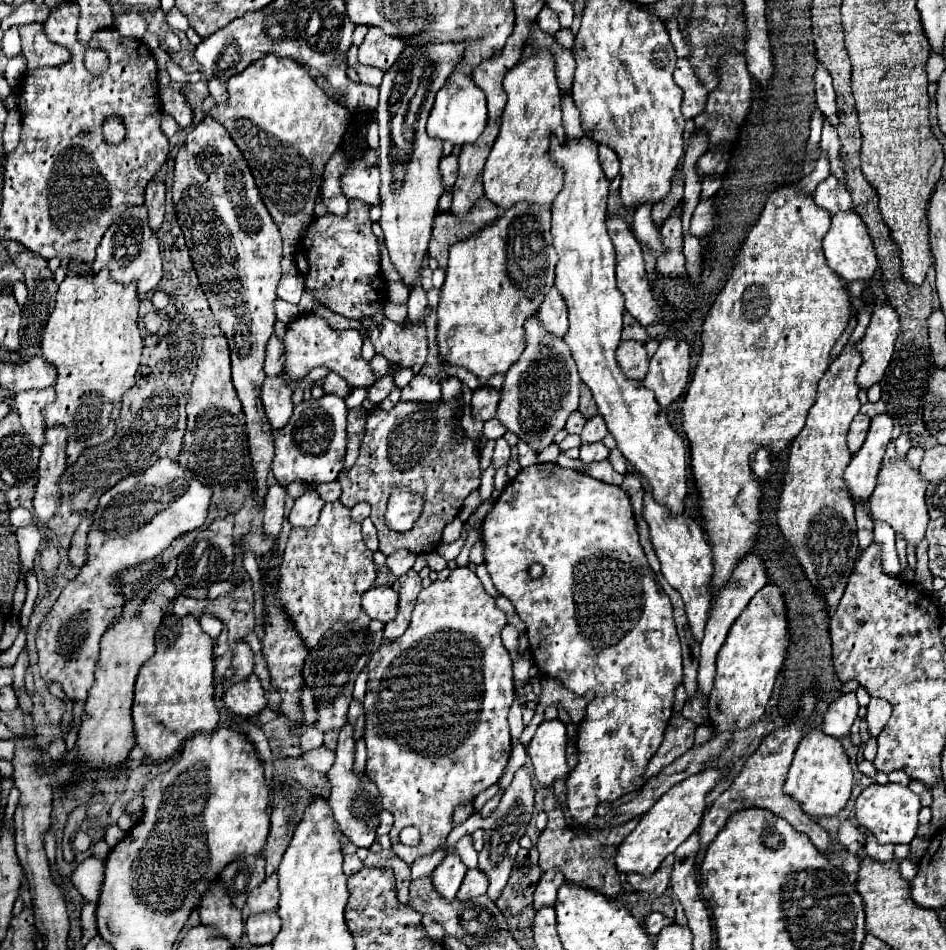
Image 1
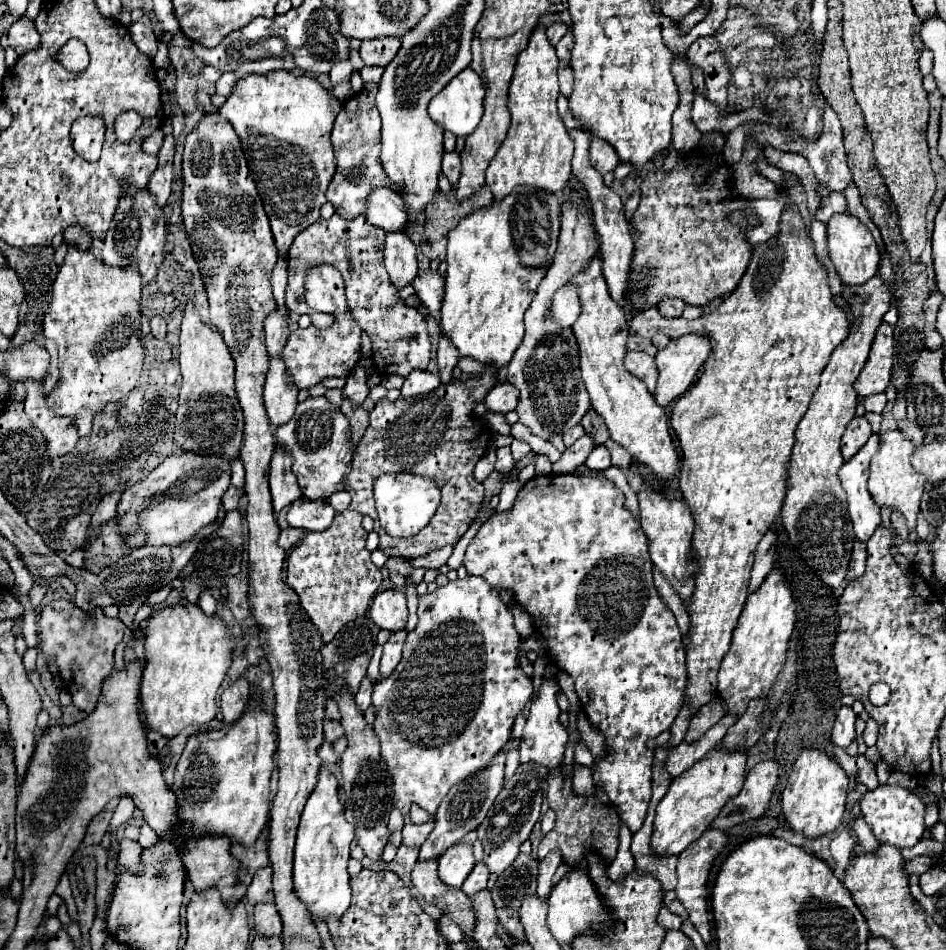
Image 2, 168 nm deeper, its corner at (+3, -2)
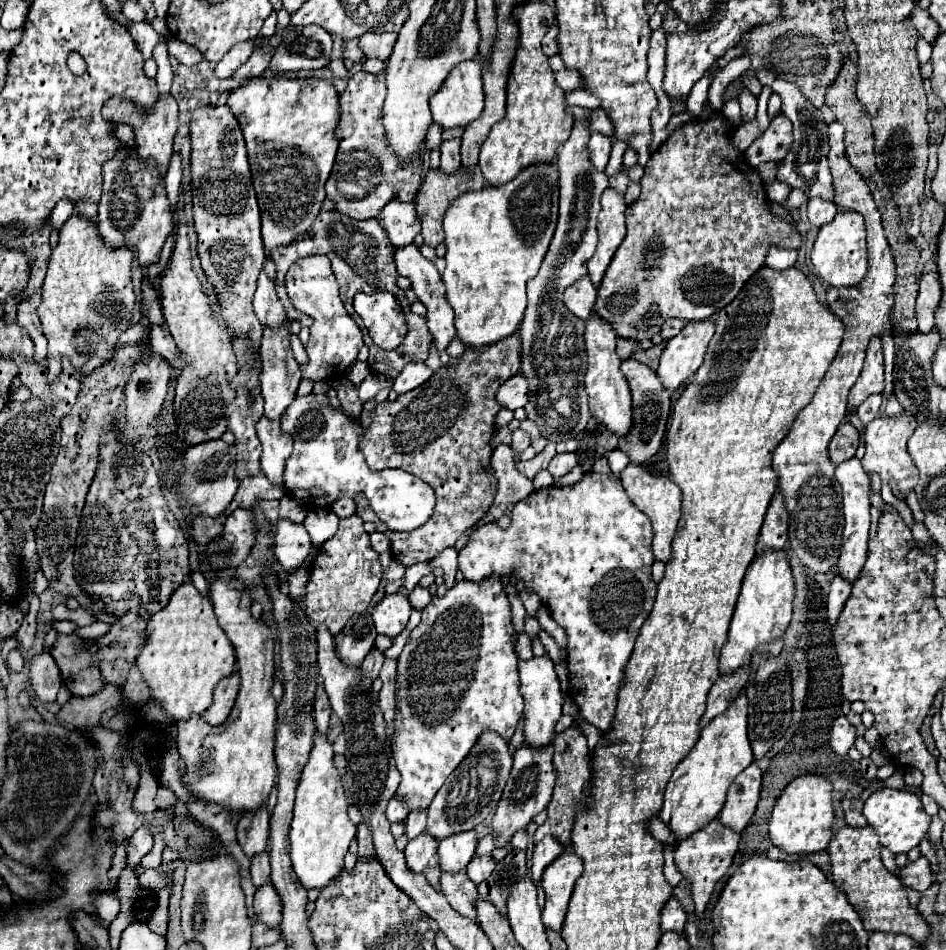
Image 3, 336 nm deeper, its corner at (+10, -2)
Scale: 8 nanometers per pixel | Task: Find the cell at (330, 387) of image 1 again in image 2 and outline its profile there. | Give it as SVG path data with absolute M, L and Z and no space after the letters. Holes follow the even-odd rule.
M358 364L354 370L352 370L352 374L348 376L348 380L346 380L346 384L344 384L344 388L342 388L342 394L344 394L344 398L346 400L350 400L350 402L354 402L354 404L362 404L364 402L364 398L368 396L368 384L366 384L366 370Z

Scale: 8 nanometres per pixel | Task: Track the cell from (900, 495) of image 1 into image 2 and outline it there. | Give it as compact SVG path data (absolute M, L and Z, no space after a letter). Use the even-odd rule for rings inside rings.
M900 430L886 432L880 438L878 454L872 458L870 480L868 480L868 490L870 490L872 498L874 498L874 502L880 508L888 506L890 510L900 512L902 518L906 520L908 532L912 532L916 528L916 518L920 514L920 498L922 498L924 482L926 482L926 478L922 478L922 474L914 472L914 468L910 464L912 454L914 454L914 444Z

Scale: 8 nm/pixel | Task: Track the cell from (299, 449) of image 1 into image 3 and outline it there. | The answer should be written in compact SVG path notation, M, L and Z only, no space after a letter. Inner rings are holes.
M325 394L297 396L281 416L281 428L295 440L283 474L285 490L291 496L309 506L331 506L337 498L353 498L355 494L365 492L369 480L373 478L373 470L369 470L359 450L363 428L341 410L331 408Z

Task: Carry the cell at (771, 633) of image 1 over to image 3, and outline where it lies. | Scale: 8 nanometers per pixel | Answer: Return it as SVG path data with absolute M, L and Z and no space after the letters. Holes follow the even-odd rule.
M765 550L763 556L757 556L743 578L741 594L733 612L729 640L721 650L719 658L719 670L721 674L733 672L739 666L743 666L755 652L759 644L771 642L785 634L789 622L791 622L791 610L793 610L793 598L795 598L795 578L791 574L791 566L787 562L787 554L783 550Z

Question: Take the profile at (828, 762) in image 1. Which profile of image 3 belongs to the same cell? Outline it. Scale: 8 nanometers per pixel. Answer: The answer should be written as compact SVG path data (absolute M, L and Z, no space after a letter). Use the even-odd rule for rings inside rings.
M805 774L795 778L779 796L773 816L769 820L769 836L773 846L787 854L813 854L823 852L833 836L833 786L829 780L817 774Z

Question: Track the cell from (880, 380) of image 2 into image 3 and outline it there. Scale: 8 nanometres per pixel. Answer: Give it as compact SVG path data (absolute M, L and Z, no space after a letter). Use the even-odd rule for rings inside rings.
M871 338L867 346L867 356L863 370L855 382L855 386L849 392L849 406L857 408L867 396L881 394L885 388L883 380L883 348L879 338Z

